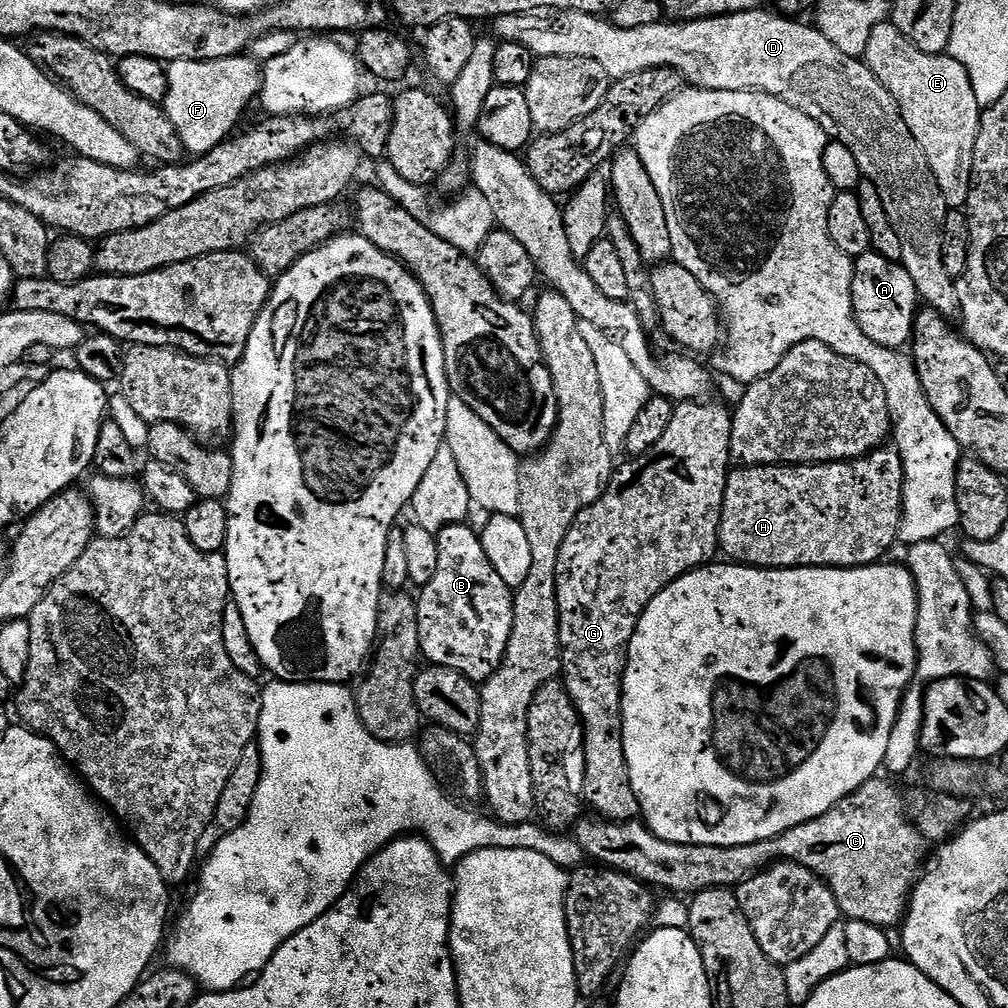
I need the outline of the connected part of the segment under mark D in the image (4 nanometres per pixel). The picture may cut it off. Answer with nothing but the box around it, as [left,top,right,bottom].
[494,7,960,318]

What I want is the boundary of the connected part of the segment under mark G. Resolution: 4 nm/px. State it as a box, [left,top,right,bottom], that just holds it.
[556,400,732,821]

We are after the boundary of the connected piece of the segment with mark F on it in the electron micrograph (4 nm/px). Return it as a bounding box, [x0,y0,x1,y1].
[162,55,264,154]

